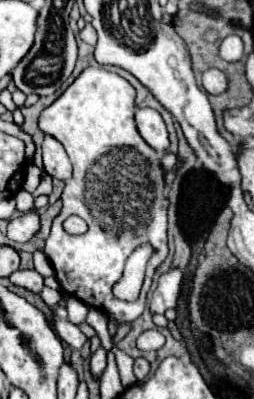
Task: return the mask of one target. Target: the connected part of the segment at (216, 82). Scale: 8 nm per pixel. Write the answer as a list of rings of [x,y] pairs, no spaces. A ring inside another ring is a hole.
[[[212,68],[212,70],[206,70],[204,76],[202,76],[202,86],[204,90],[211,95],[219,95],[227,88],[228,80],[226,76],[221,72]]]

